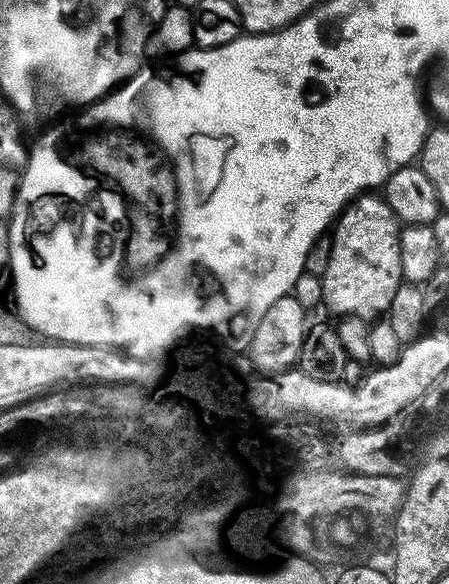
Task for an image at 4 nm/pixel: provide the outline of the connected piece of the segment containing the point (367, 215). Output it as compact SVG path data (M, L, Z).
M364 193L340 212L332 236L330 265L322 276L323 306L336 315L357 315L372 319L383 311L391 312L396 295L405 282L400 252L401 224L390 205L376 193Z

